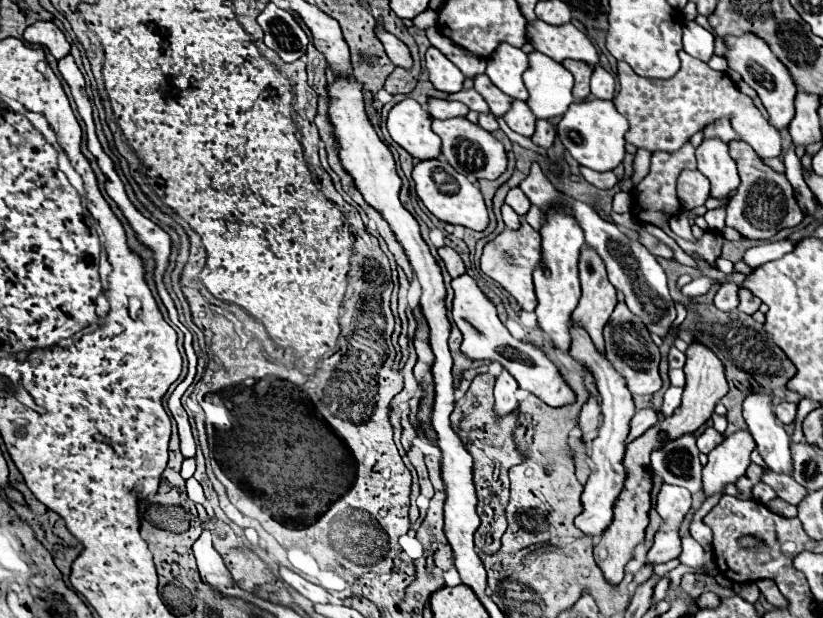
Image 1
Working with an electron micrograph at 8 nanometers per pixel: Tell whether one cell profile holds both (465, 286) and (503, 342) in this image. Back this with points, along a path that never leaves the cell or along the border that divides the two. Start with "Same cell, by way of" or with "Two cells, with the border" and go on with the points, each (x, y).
Same cell, by way of (481, 315)

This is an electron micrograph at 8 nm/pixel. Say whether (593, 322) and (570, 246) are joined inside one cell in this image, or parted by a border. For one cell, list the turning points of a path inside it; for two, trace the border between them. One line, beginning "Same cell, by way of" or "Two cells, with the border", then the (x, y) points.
Two cells, with the border (572, 325), (572, 313), (576, 310), (581, 297), (581, 283), (577, 264), (579, 264), (581, 248), (585, 246)

